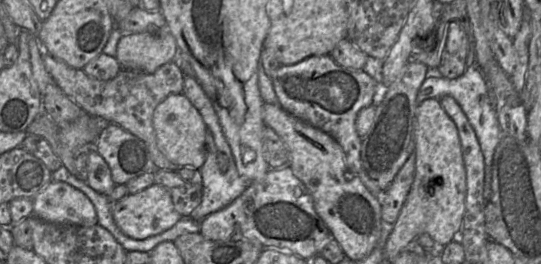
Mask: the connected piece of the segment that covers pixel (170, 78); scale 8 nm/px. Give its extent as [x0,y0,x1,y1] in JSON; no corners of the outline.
[42,51,184,170]

